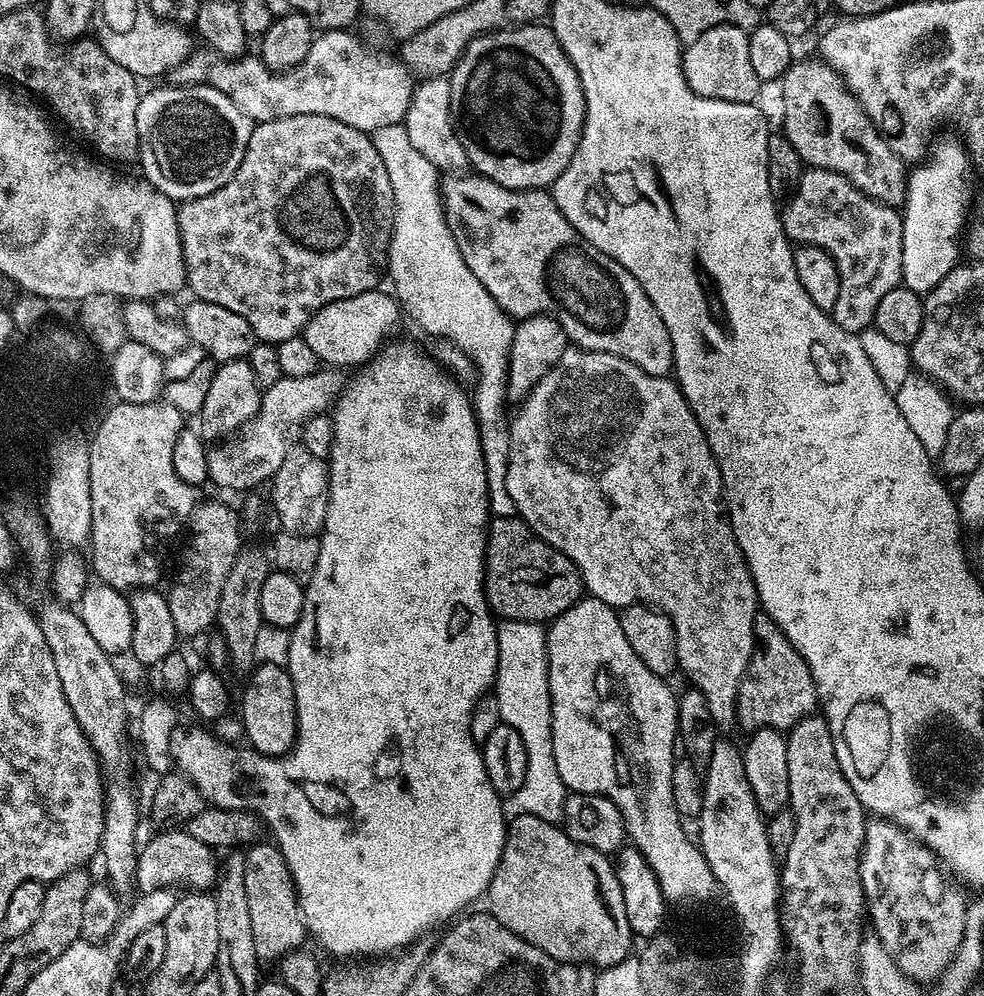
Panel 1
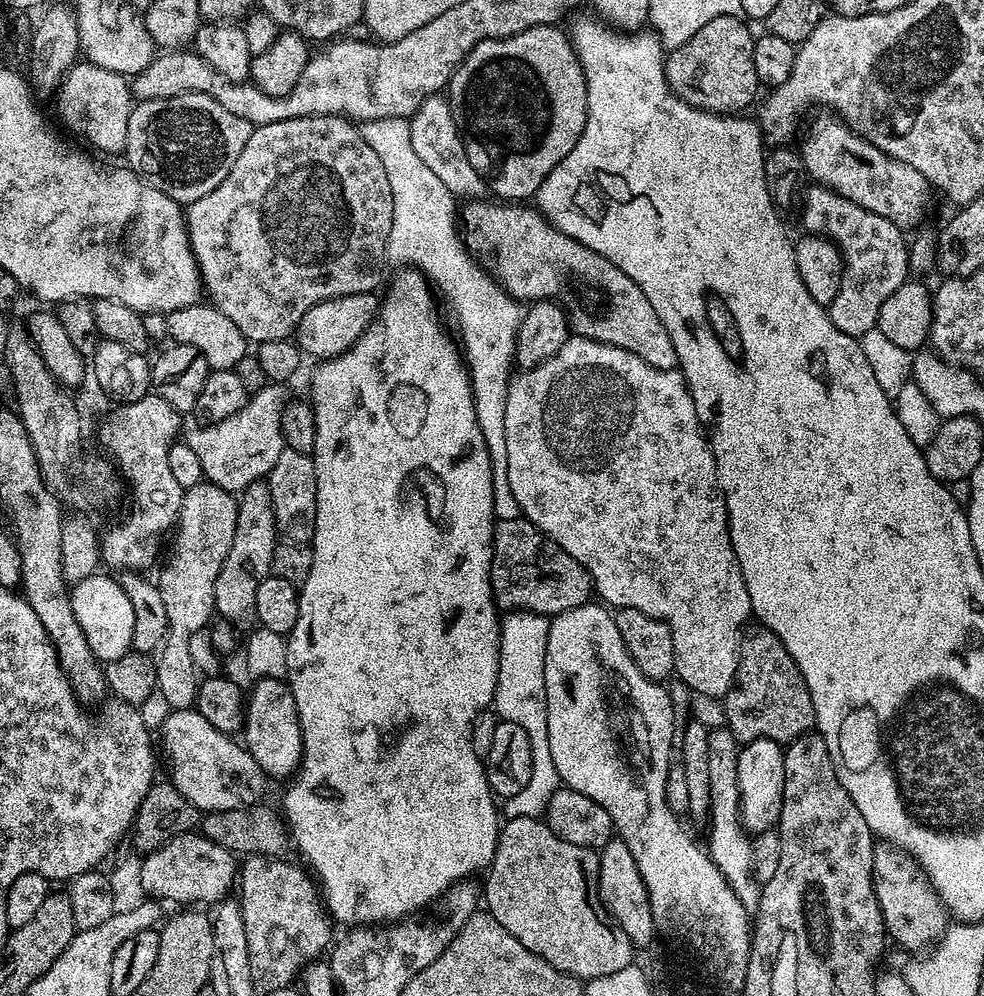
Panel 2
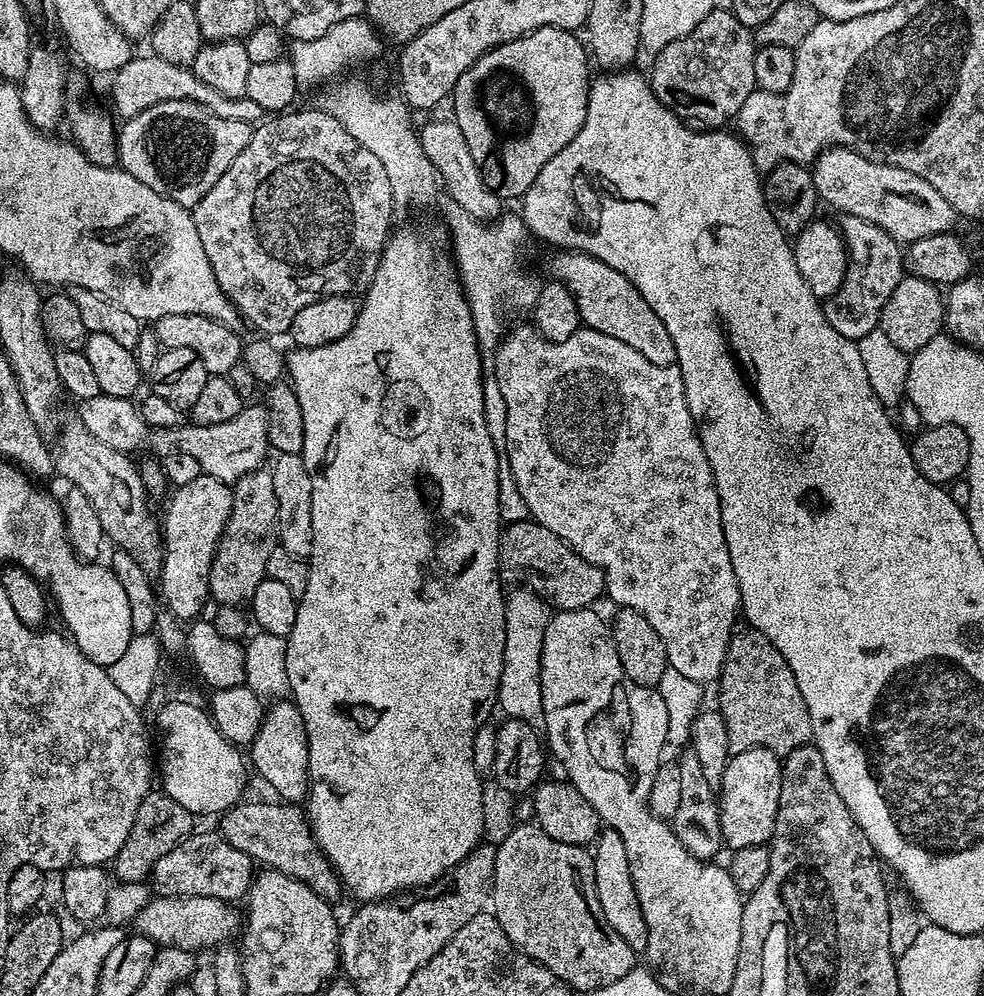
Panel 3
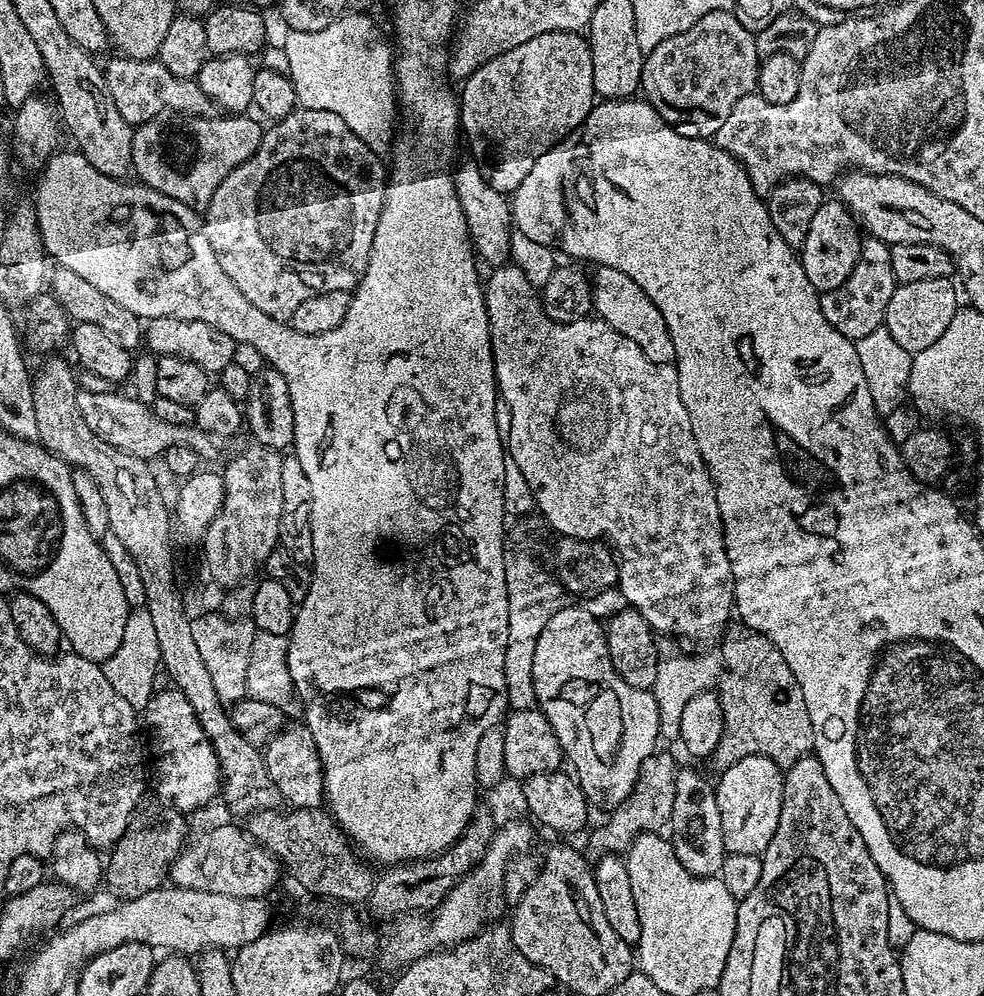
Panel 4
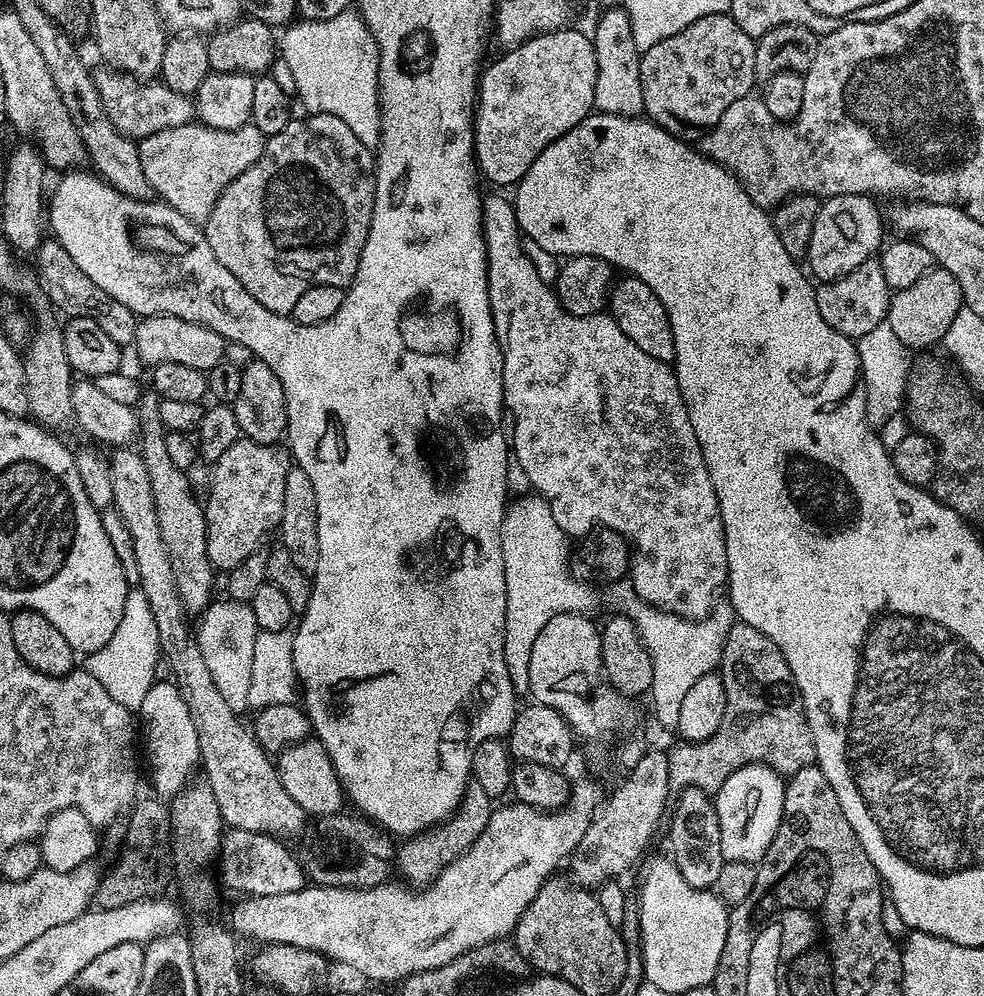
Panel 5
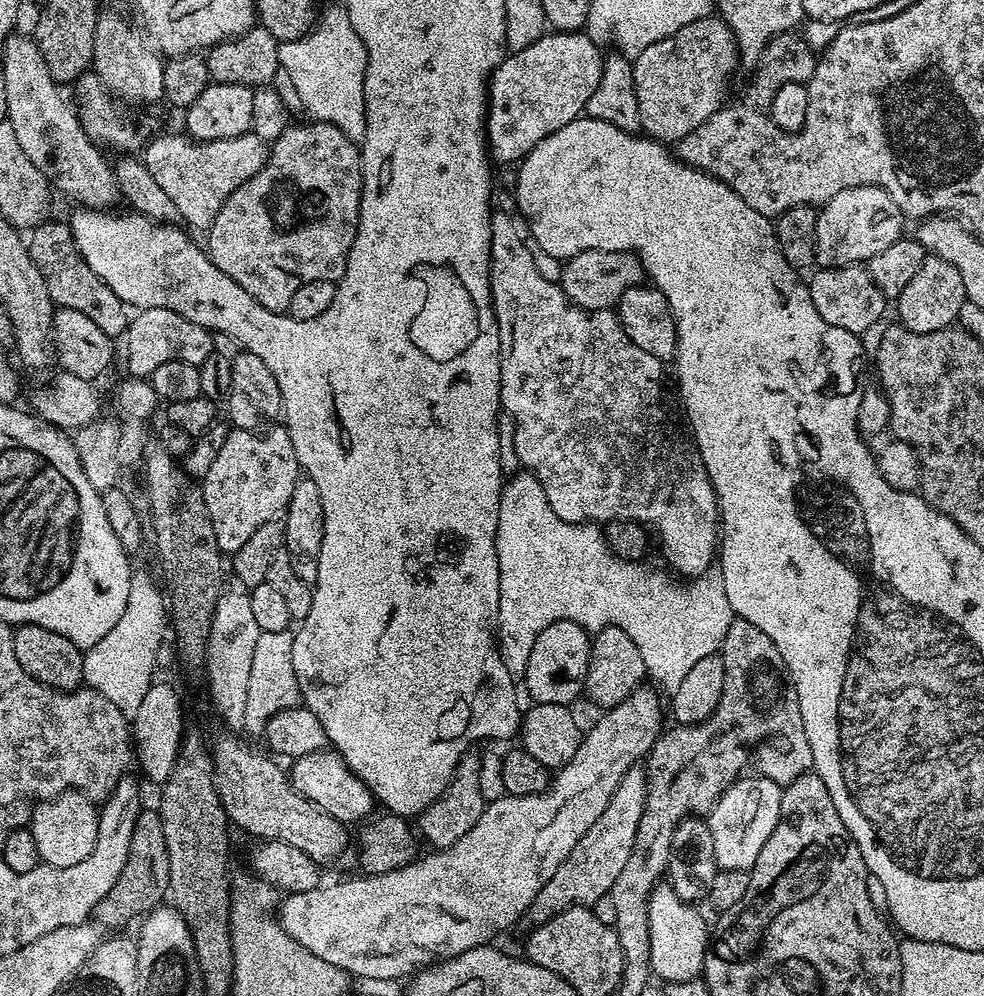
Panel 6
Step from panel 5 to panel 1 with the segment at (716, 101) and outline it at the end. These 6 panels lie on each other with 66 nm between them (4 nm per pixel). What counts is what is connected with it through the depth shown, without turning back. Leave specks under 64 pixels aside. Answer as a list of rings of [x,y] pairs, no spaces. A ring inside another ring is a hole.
[[[734,23],[715,25],[691,40],[682,52],[684,78],[690,90],[694,90],[694,94],[702,98],[751,104],[757,99],[756,95],[762,88],[762,81],[758,74],[754,74],[754,66],[750,62],[748,32]]]

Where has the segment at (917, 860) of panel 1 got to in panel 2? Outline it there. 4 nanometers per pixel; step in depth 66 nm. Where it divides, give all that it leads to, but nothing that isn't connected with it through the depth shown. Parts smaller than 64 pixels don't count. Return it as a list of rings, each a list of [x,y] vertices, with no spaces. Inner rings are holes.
[[[877,847],[872,863],[872,881],[878,906],[882,910],[885,933],[891,939],[893,936],[906,951],[916,952],[912,954],[920,954],[931,949],[948,929],[950,913],[932,888],[920,865],[916,863],[916,859],[900,848]]]

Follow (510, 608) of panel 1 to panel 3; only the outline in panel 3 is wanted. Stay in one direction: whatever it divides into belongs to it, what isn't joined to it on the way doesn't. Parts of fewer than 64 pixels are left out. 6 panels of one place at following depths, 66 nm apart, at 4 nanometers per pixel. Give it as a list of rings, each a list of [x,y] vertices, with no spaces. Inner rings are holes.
[[[531,518],[509,524],[501,531],[500,570],[505,581],[516,580],[512,582],[539,592],[553,609],[561,612],[592,608],[595,600],[606,592],[603,569],[586,562],[558,534]]]

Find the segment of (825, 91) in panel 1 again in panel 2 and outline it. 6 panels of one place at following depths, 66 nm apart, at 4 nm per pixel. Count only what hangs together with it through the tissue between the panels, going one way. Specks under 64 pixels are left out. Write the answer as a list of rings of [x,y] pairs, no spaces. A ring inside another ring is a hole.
[[[832,114],[820,116],[808,128],[808,137],[804,140],[804,145],[799,145],[798,151],[809,177],[817,185],[834,190],[842,194],[842,198],[850,198],[850,202],[858,202],[872,214],[882,214],[882,218],[890,218],[900,228],[911,229],[911,224],[916,224],[924,216],[924,207],[928,204],[928,191],[930,185],[928,180],[914,166],[906,166],[906,162],[898,162],[898,158],[890,158],[878,146],[874,146],[866,137],[860,136],[854,129],[848,127],[843,120]]]

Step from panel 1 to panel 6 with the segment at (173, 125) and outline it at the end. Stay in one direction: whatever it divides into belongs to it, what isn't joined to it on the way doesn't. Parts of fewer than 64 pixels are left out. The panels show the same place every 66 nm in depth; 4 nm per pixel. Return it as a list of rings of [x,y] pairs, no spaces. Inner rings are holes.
[[[253,132],[221,140],[194,140],[187,134],[179,135],[157,135],[149,139],[143,149],[142,159],[146,170],[150,170],[158,186],[162,186],[170,202],[174,202],[180,220],[188,223],[189,229],[207,230],[226,198],[230,198],[230,194],[234,194],[242,182],[250,182],[250,178],[262,170],[268,160],[270,144]]]

